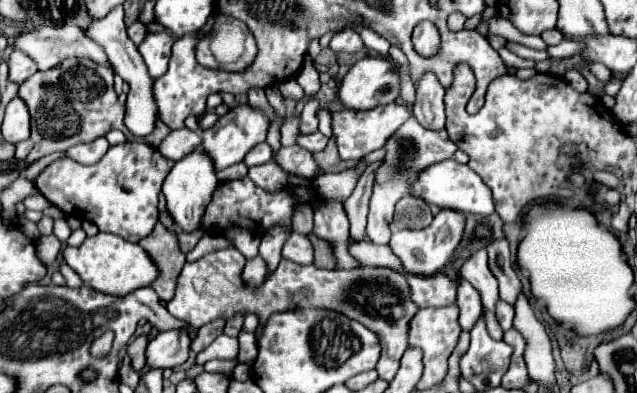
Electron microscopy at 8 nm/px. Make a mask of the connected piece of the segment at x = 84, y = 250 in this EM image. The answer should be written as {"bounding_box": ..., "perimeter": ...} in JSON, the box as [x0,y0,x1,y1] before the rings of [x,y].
{"bounding_box":[64,233,160,295],"perimeter":[[[98,233],[96,237],[86,237],[80,247],[66,247],[64,261],[82,277],[84,285],[90,285],[108,295],[126,295],[138,287],[154,283],[160,275],[158,265],[140,245],[124,241],[122,237],[110,233]]]}

